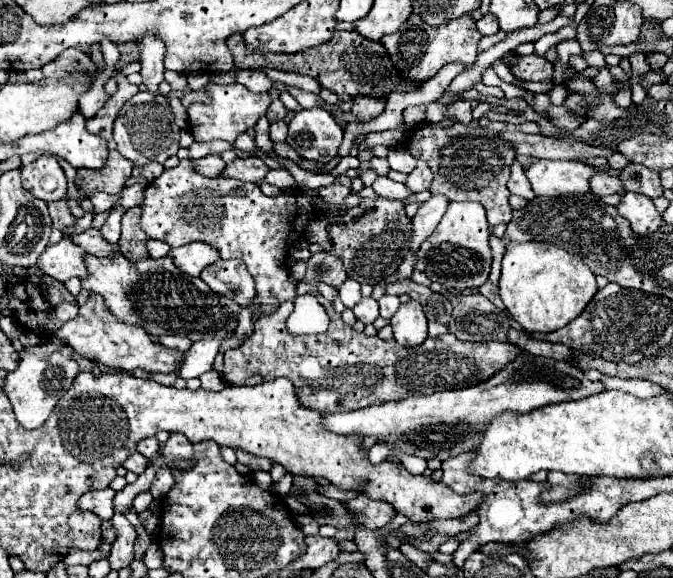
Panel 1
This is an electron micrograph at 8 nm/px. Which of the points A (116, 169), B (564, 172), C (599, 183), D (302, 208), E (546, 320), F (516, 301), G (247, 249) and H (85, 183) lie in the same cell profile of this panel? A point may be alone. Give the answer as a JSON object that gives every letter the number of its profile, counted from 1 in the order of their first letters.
{"A":1,"B":2,"C":3,"D":4,"E":5,"F":5,"G":4,"H":1}

